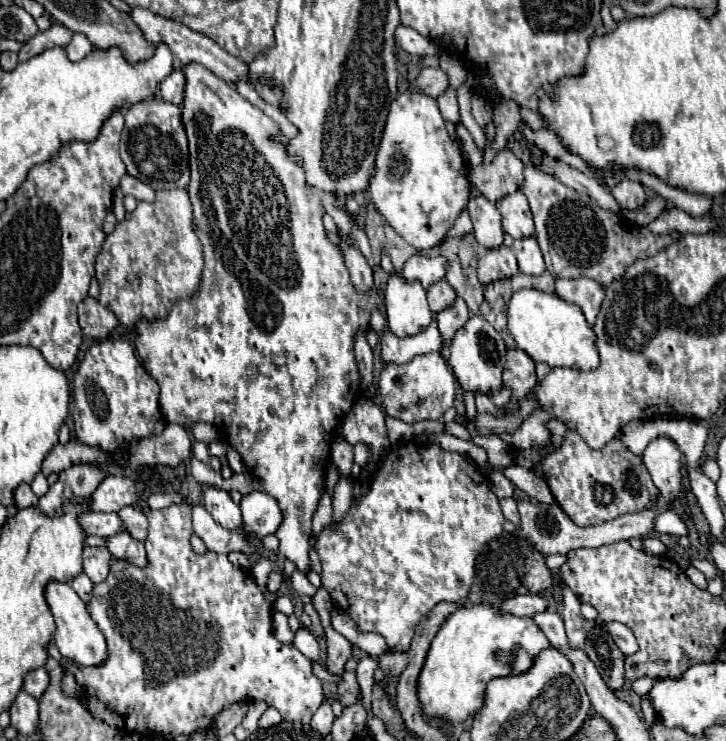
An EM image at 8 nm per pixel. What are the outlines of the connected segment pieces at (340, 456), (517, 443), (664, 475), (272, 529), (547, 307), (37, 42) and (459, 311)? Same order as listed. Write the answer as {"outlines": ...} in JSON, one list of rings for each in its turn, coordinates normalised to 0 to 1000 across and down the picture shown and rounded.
{"outlines":[[[[471,592],[471,595],[463,595],[457,601],[457,625],[466,630],[466,638],[468,644],[477,644],[482,646],[485,641],[485,628],[488,628],[488,619],[485,619],[485,601]]],[[[741,547],[727,563],[722,563],[722,568],[716,571],[716,576],[708,584],[689,584],[686,590],[700,598],[708,609],[719,609],[719,606],[749,606],[758,601],[760,590],[758,590],[758,579],[755,579],[755,568],[766,565],[758,555],[752,555],[747,547]]],[[[904,590],[884,611],[884,622],[898,641],[912,673],[926,679],[939,668],[939,611],[920,590]]],[[[350,663],[333,671],[333,700],[344,717],[355,717],[355,722],[366,725],[372,719],[380,719],[388,709],[388,687],[383,684],[380,673]]],[[[719,390],[705,398],[700,412],[700,444],[711,466],[725,474],[738,490],[752,490],[758,495],[788,495],[788,498],[821,498],[826,493],[826,479],[821,471],[821,449],[815,439],[802,425],[793,409],[782,409],[769,398]]],[[[72,31],[72,36],[66,42],[55,42],[47,53],[41,53],[39,58],[33,58],[33,63],[25,72],[28,85],[44,80],[47,74],[55,74],[63,66],[74,66],[74,63],[91,63],[99,55],[102,45],[83,34],[83,31]]],[[[628,401],[628,406],[625,406],[625,412],[623,414],[614,414],[612,420],[606,420],[603,425],[601,425],[601,433],[603,433],[603,444],[609,447],[609,455],[612,455],[612,468],[609,468],[609,479],[617,484],[617,460],[623,457],[623,452],[625,452],[625,447],[631,447],[631,441],[636,441],[639,436],[642,436],[642,430],[645,430],[645,414],[642,414],[642,409],[639,409],[639,404],[636,401]]]]}

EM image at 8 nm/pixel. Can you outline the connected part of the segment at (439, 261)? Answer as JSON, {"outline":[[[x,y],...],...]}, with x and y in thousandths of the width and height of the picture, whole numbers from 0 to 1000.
{"outline":[[[573,341],[559,352],[554,371],[559,371],[559,377],[576,377],[584,387],[592,387],[592,382],[612,377],[614,363],[617,363],[617,352],[612,344],[587,347]]]}

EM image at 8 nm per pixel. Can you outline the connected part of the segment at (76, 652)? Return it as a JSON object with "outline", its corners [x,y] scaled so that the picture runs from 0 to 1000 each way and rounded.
{"outline":[[[66,787],[63,792],[63,811],[72,822],[72,830],[77,835],[77,854],[74,854],[74,868],[83,876],[85,887],[96,889],[105,895],[105,900],[135,900],[149,889],[149,873],[146,873],[146,860],[135,849],[135,843],[127,838],[118,814],[105,803],[105,798],[94,787]]]}

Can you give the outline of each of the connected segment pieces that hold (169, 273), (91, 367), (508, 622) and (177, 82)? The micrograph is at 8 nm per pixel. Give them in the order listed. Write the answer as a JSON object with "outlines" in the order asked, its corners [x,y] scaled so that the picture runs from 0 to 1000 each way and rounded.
{"outlines":[[[[256,255],[240,258],[218,258],[218,271],[198,274],[193,271],[190,279],[182,285],[182,293],[171,296],[160,304],[157,314],[146,320],[140,331],[140,341],[135,344],[132,355],[132,374],[138,379],[138,401],[135,406],[154,417],[165,436],[185,441],[193,428],[223,428],[237,414],[237,406],[262,401],[275,382],[278,368],[278,331],[264,312],[264,285]]],[[[140,457],[132,466],[127,466],[113,484],[105,506],[102,506],[102,549],[99,549],[99,565],[102,565],[102,582],[107,595],[118,601],[135,601],[149,611],[157,611],[163,603],[171,603],[176,592],[204,590],[218,584],[229,576],[229,568],[223,568],[223,557],[218,549],[218,517],[201,503],[196,490],[187,482],[187,471],[171,460],[171,457]]],[[[672,814],[631,819],[601,854],[584,903],[576,914],[576,938],[584,951],[584,965],[587,968],[603,965],[623,976],[642,973],[658,960],[658,954],[664,954],[664,933],[675,916],[725,908],[736,897],[741,881],[749,876],[758,876],[758,868],[733,833],[711,833],[702,827],[689,827],[683,819]]],[[[242,85],[242,93],[218,115],[212,134],[226,134],[226,136],[248,142],[251,139],[251,120],[253,120],[253,101],[248,96],[248,85]]]]}

